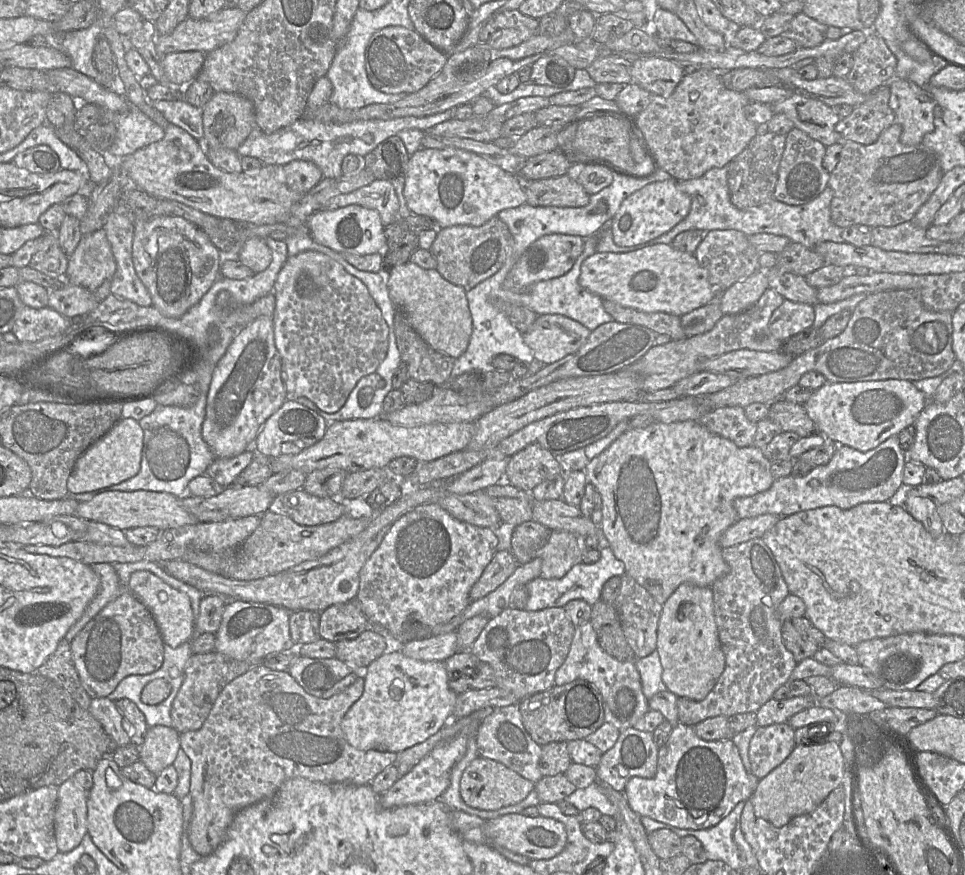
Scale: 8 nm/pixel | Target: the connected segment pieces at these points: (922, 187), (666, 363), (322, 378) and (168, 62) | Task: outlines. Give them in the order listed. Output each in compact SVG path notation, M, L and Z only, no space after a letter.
M893 123L869 145L842 141L839 162L828 181L833 190L830 215L836 226L892 227L910 221L938 187L944 173L937 154L922 143L902 144L902 130L900 124Z
M768 288L749 309L737 314L723 315L713 329L706 333L653 346L643 357L627 368L640 376L643 392L655 392L671 388L681 379L700 371L701 362L705 359L740 349L779 351L783 342L771 334L769 320L784 300L785 298L777 291Z
M313 250L304 251L287 258L275 281L273 293L276 300L275 310L272 315L274 339L276 348L281 357L282 380L289 398L296 399L300 396L306 397L324 412L337 412L343 407L349 394L356 386L358 381L364 376L373 373L386 357L388 349L388 326L383 319L381 310L376 305L374 299L371 297L368 291L367 286L363 282L349 274L345 268L334 259L322 252Z
M200 51L173 52L162 57L166 76L180 87L187 86L199 76L204 60L205 54Z

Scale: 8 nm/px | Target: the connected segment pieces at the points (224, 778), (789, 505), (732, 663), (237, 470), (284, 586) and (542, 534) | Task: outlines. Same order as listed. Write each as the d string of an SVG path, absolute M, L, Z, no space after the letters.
M259 664L233 679L222 689L203 726L199 730L189 731L179 735L180 748L186 753L191 761L189 795L192 799L193 812L187 835L189 843L194 851L196 851L201 857L212 854L223 843L227 830L239 811L262 800L271 798L276 794L278 789L290 779L305 778L310 781L317 781L326 784L368 785L376 775L395 762L397 753L378 750L359 750L353 747L348 743L341 729L341 721L343 717L363 693L363 678L364 673L361 673L357 680L344 691L335 694L330 698L323 699L307 693L288 673L288 671L275 671Z
M896 435L866 452L849 446L837 446L827 464L813 467L802 477L777 478L768 490L753 496L739 497L735 499L733 506L738 519L745 519L763 514L785 517L824 506L849 509L865 502L886 502L903 484L906 462L906 452L901 448Z
M755 538L723 548L722 556L729 571L710 588L718 636L725 655L725 669L705 699L694 701L678 697L679 722L693 727L716 716L756 713L772 699L778 688L790 680L797 665L784 645L777 611L789 590L768 546L762 538Z
M252 446L231 458L215 458L205 474L226 488L232 485L236 477L251 463L254 454Z
M430 486L407 487L399 499L380 509L365 530L325 555L302 562L283 572L255 580L236 580L209 572L183 559L169 560L163 565L172 577L191 585L204 594L218 594L224 598L275 605L290 612L312 610L322 612L334 604L354 601L359 589L359 574L373 552L381 544L392 524L414 508L436 500L437 489Z
M529 520L517 525L511 539L511 551L519 565L531 562L549 540L552 530Z

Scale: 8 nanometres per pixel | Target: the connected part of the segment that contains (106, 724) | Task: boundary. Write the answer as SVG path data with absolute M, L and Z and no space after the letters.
M108 697L92 698L88 711L102 725L117 747L131 744L130 736L123 726L123 716L114 701Z

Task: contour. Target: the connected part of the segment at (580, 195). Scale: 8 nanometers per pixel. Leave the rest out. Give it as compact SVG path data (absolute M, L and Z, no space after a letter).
M563 175L531 182L524 182L526 203L531 206L583 207L590 201L590 194L576 177Z

